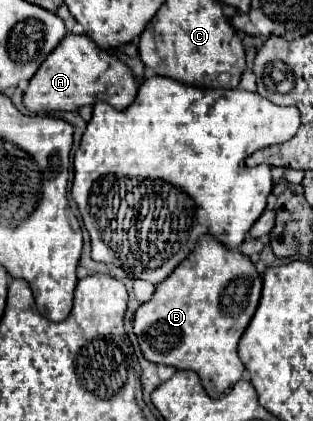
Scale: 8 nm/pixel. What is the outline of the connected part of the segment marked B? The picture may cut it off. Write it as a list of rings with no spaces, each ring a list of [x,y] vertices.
[[[209,233],[199,237],[183,265],[159,283],[153,297],[135,311],[133,331],[145,359],[191,369],[201,377],[209,397],[221,397],[245,371],[237,355],[237,343],[255,315],[261,285],[261,277],[247,255],[227,251]]]

